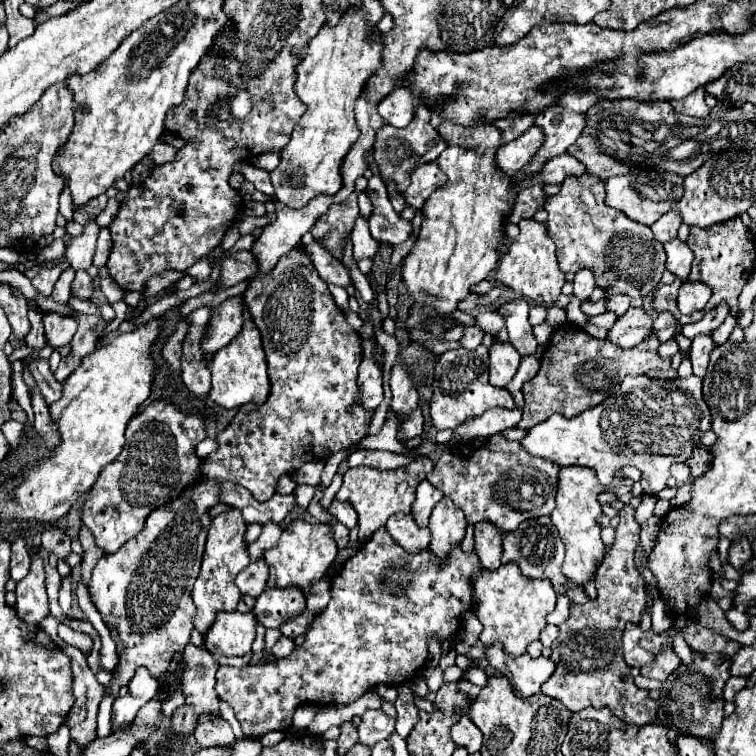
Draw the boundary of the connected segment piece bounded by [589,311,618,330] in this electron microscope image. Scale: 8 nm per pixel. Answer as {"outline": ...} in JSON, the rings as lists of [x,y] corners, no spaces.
{"outline":[[[605,312],[601,315],[589,317],[589,323],[598,327],[609,330],[617,320],[617,316],[613,312]]]}

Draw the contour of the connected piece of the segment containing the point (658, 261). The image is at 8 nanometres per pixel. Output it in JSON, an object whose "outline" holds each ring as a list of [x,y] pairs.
{"outline":[[[585,174],[585,176],[581,176],[581,180],[567,178],[561,184],[561,192],[547,198],[545,210],[549,214],[545,224],[547,224],[549,236],[553,238],[553,242],[557,246],[557,260],[559,260],[561,272],[579,272],[583,268],[589,268],[595,276],[597,288],[603,288],[607,292],[607,296],[627,294],[629,298],[637,298],[637,296],[643,298],[657,290],[661,276],[665,272],[663,244],[653,238],[653,232],[649,226],[633,222],[623,212],[617,212],[615,208],[609,208],[605,204],[605,188],[603,188],[601,178],[597,178],[593,174]]]}

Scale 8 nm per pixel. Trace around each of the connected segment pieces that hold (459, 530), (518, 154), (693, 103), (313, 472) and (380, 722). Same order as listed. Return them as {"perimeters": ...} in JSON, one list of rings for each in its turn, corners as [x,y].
{"perimeters":[[[[443,498],[431,512],[429,550],[439,560],[445,560],[451,554],[451,550],[465,538],[465,528],[465,514],[449,498]]],[[[531,126],[517,140],[501,146],[497,150],[499,172],[503,172],[505,176],[513,176],[533,158],[533,152],[537,152],[537,144],[541,144],[541,130]]],[[[703,88],[689,94],[685,100],[673,102],[671,106],[673,106],[675,112],[685,114],[685,116],[697,116],[697,118],[707,118],[709,116],[709,108],[705,104],[705,90]]],[[[313,460],[309,464],[303,464],[299,470],[290,474],[290,477],[297,486],[301,484],[316,486],[320,482],[324,466],[323,460]]],[[[365,710],[359,724],[359,742],[373,748],[379,740],[389,738],[395,732],[395,720],[383,710]]]]}

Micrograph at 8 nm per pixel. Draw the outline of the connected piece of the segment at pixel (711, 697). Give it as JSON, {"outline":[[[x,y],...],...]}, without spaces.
{"outline":[[[693,652],[693,662],[681,664],[675,672],[673,678],[667,678],[663,682],[663,692],[661,698],[657,700],[659,710],[657,710],[657,724],[675,728],[679,734],[687,734],[693,736],[701,742],[713,744],[715,736],[721,730],[721,722],[723,722],[723,686],[729,680],[729,666],[731,666],[731,658],[721,656],[717,662],[707,662],[707,656],[701,656],[699,652]]]}

